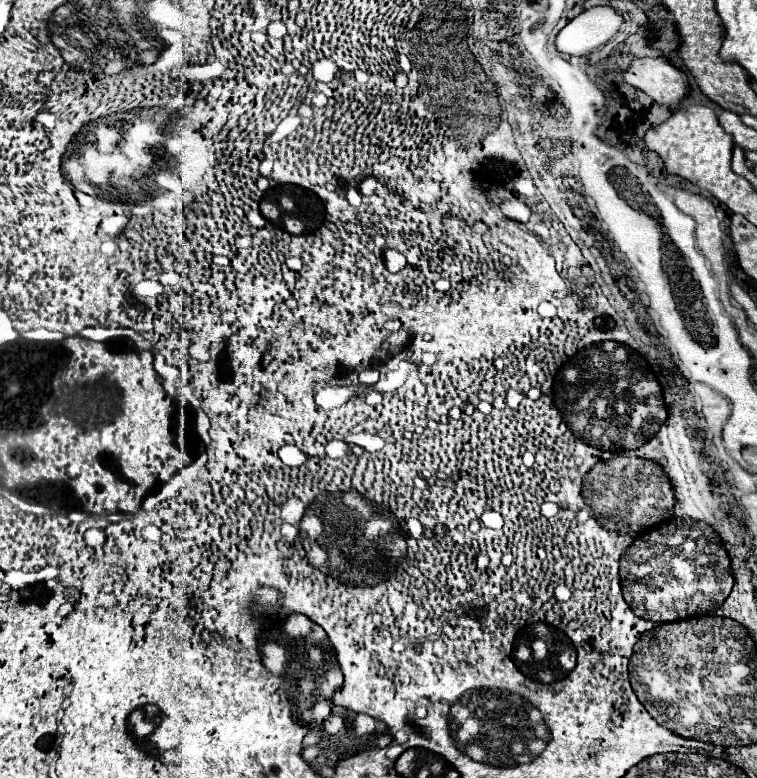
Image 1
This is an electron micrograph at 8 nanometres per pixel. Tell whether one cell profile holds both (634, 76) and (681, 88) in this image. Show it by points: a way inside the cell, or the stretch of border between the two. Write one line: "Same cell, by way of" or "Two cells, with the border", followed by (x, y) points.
Same cell, by way of (657, 85)

